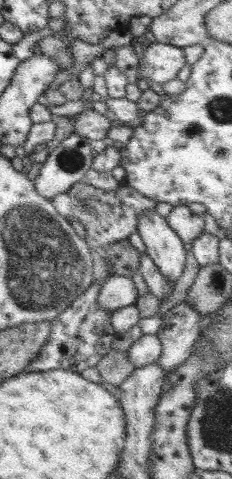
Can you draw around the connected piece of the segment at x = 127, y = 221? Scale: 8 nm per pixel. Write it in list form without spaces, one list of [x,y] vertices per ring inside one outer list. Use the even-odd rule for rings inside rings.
[[[86,181],[75,183],[66,193],[53,197],[51,202],[60,216],[74,217],[84,225],[86,229],[84,241],[88,243],[91,250],[99,251],[105,250],[114,241],[126,239],[136,232],[138,216],[145,211],[154,211],[157,204],[156,201],[142,195],[124,182],[120,182],[118,188],[108,191],[94,187]]]

